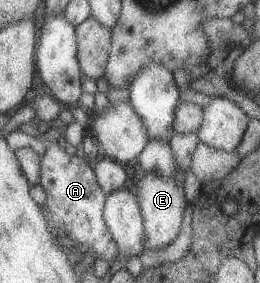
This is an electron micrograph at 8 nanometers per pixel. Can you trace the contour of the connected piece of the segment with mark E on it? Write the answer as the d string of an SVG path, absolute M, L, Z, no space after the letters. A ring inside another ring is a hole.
M147 172L142 180L131 181L131 187L137 194L138 206L144 217L144 250L154 250L154 248L160 250L172 244L172 240L180 234L184 211L189 204L184 195L183 184L178 184L174 177L162 178L162 176Z

